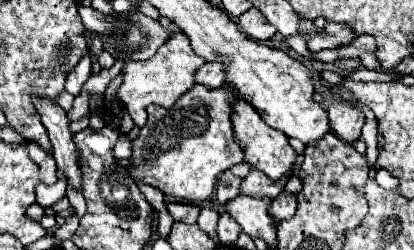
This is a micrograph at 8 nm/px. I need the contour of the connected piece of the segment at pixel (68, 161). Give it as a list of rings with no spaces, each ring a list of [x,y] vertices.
[[[35,100],[35,108],[39,108],[49,140],[53,144],[53,158],[57,162],[57,170],[67,178],[67,184],[71,188],[81,190],[79,152],[73,144],[73,132],[69,130],[69,118],[65,110],[57,104],[51,104],[51,100]]]

